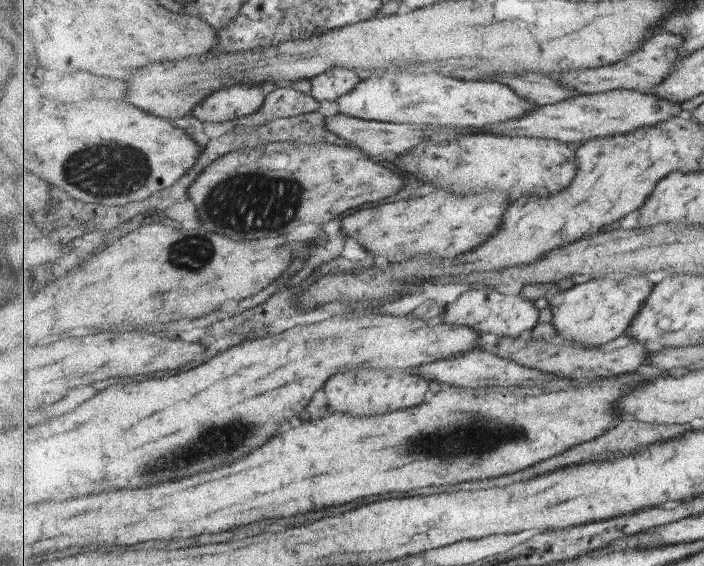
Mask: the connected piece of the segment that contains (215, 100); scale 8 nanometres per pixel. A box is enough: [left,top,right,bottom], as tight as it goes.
[192,83,269,123]

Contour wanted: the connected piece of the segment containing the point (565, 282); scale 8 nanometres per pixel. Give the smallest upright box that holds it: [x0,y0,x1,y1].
[520,278,575,323]

